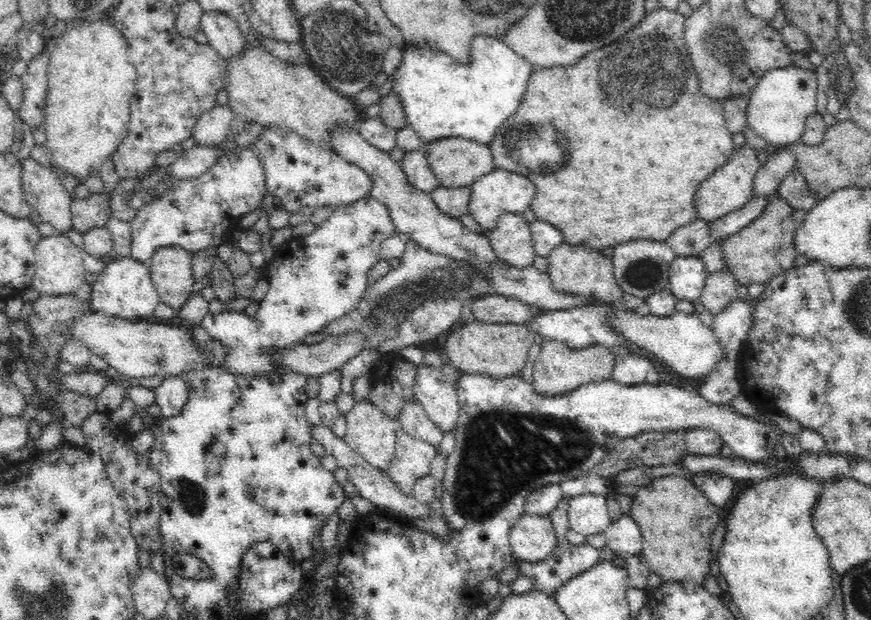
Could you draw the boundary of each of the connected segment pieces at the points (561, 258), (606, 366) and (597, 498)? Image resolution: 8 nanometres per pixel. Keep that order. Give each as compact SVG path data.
M568 243L559 244L548 254L548 271L554 290L580 295L590 299L590 302L620 303L624 293L616 282L613 273L613 259L606 258L600 251L590 249L582 244L571 246Z
M544 339L533 366L533 389L542 396L554 396L576 390L592 381L608 380L611 378L614 362L615 354L602 345L586 346L576 350L564 346L558 340Z
M582 494L569 500L571 529L584 537L602 534L612 523L603 495Z

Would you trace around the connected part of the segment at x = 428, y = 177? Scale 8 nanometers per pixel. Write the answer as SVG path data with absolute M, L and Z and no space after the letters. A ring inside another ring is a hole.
M427 147L419 148L405 154L399 162L408 182L424 193L431 193L439 187L438 181L426 160Z

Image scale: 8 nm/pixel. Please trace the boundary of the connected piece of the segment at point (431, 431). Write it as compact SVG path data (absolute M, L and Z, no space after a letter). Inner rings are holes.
M415 395L414 400L404 402L404 408L402 408L402 412L398 414L398 418L395 420L397 421L398 429L402 429L410 436L438 448L444 432L438 428L438 425L433 420L430 420Z

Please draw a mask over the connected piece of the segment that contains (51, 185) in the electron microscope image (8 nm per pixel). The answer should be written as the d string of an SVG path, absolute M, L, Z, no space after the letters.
M31 156L21 159L21 189L24 200L36 210L42 222L49 222L57 234L73 229L72 194L68 193L52 166L44 167Z

